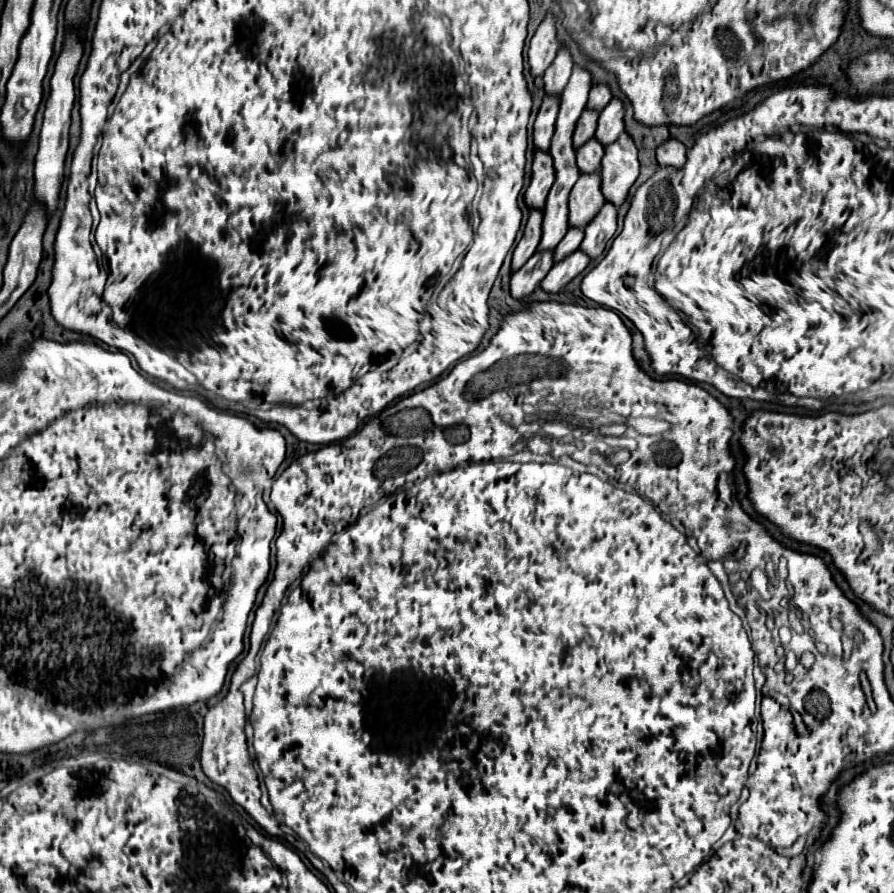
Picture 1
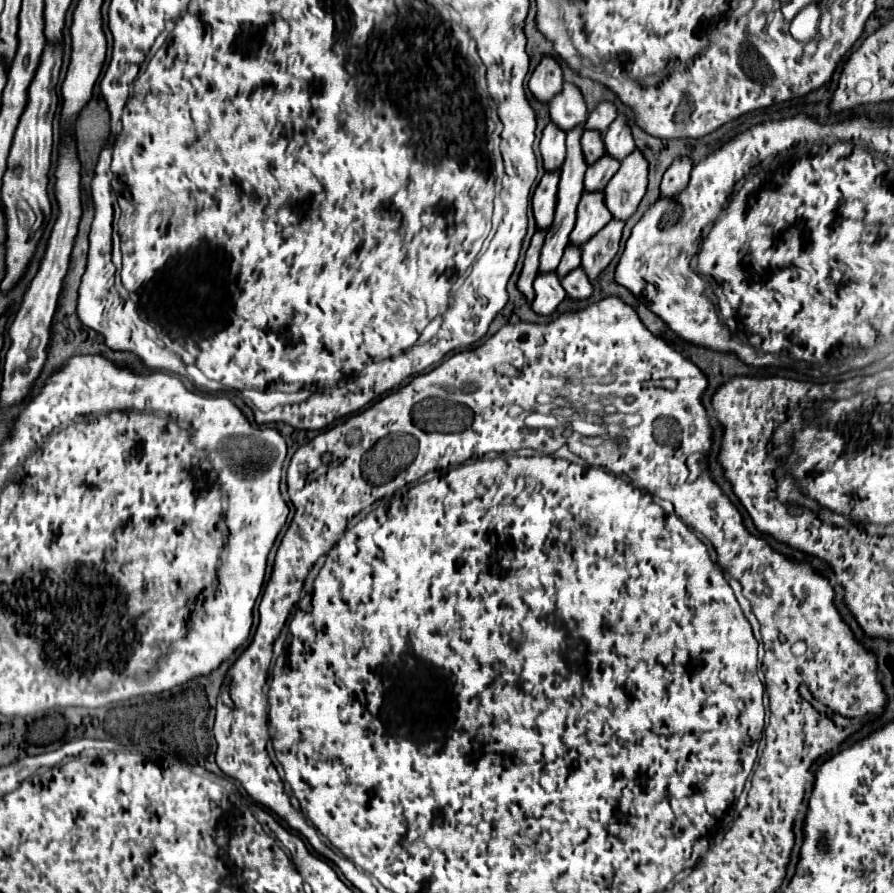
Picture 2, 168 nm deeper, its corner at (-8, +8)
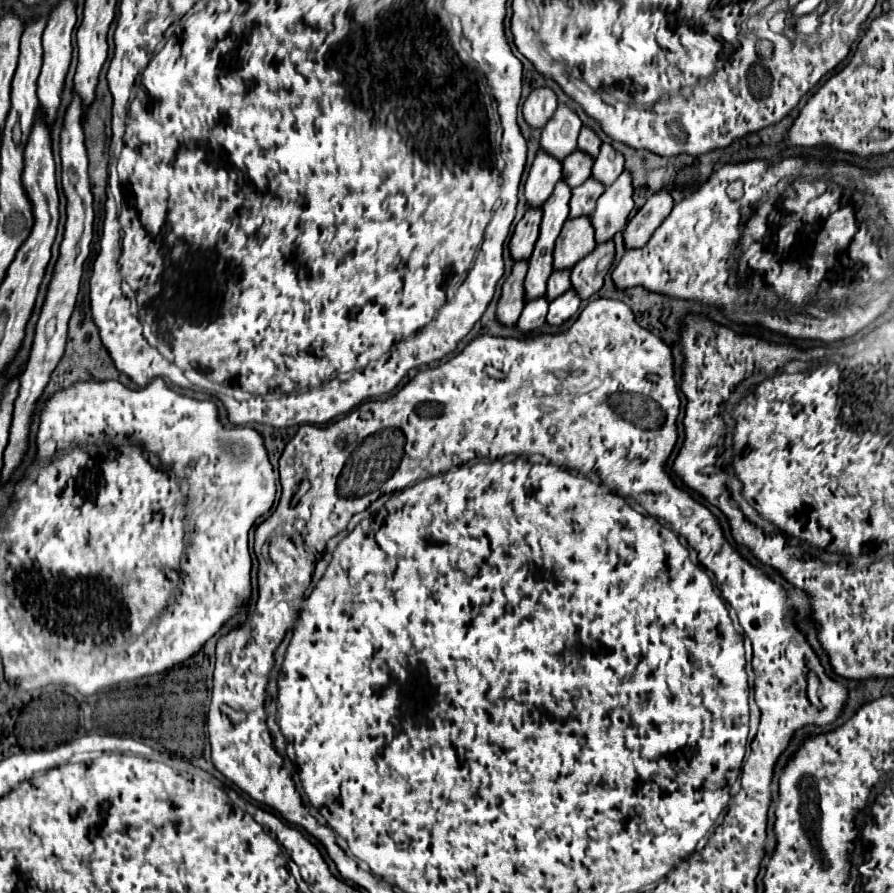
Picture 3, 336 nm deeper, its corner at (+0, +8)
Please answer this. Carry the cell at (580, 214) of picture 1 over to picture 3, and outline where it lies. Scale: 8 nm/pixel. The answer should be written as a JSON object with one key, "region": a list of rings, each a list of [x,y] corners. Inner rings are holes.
{"region":[[[574,218],[568,220],[556,240],[554,248],[554,270],[570,270],[578,264],[584,256],[588,256],[596,246],[594,228],[590,218]]]}

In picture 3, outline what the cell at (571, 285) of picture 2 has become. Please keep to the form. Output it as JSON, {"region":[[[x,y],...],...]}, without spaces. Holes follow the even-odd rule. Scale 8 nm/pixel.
{"region":[[[574,290],[564,292],[560,298],[556,298],[554,302],[550,302],[550,308],[548,308],[548,324],[550,326],[564,324],[570,316],[576,314],[578,306],[580,306],[580,298],[576,296],[576,292]]]}

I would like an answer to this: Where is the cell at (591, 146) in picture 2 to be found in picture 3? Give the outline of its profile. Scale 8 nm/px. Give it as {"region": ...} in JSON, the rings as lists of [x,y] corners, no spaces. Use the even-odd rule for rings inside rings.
{"region":[[[576,150],[562,162],[562,178],[564,182],[568,182],[570,188],[584,184],[590,178],[590,172],[592,172],[592,158],[586,156],[584,152]]]}

